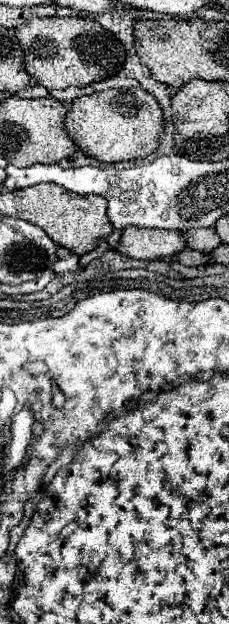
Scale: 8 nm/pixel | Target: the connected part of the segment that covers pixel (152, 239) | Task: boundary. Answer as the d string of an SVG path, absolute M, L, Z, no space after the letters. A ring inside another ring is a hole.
M126 227L116 251L132 259L162 259L180 253L184 247L186 243L178 231Z

